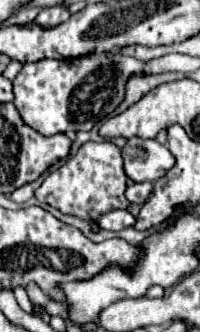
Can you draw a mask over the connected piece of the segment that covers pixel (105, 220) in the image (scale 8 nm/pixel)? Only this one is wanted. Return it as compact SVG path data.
M109 211L97 219L97 225L109 231L121 231L123 227L131 227L133 223L135 223L135 217L129 211Z

